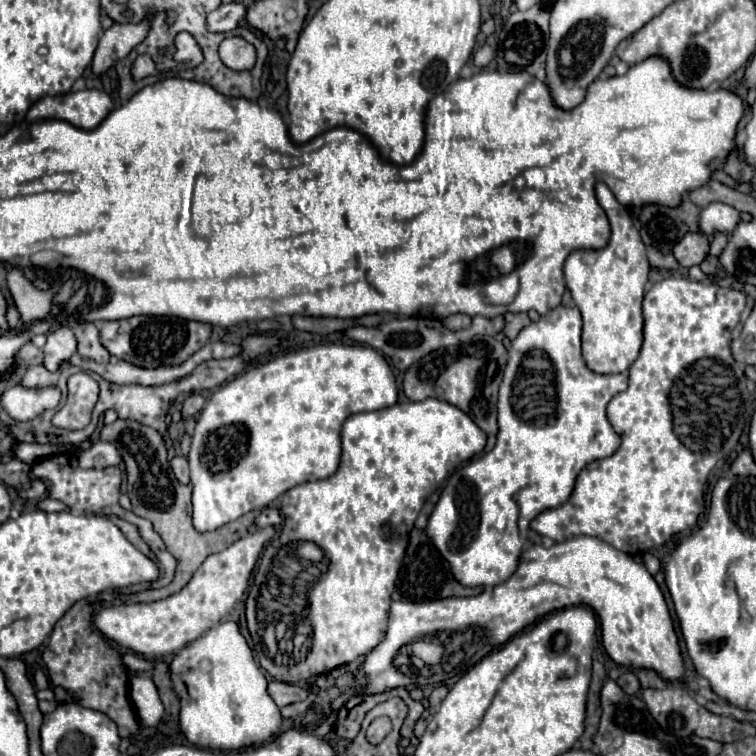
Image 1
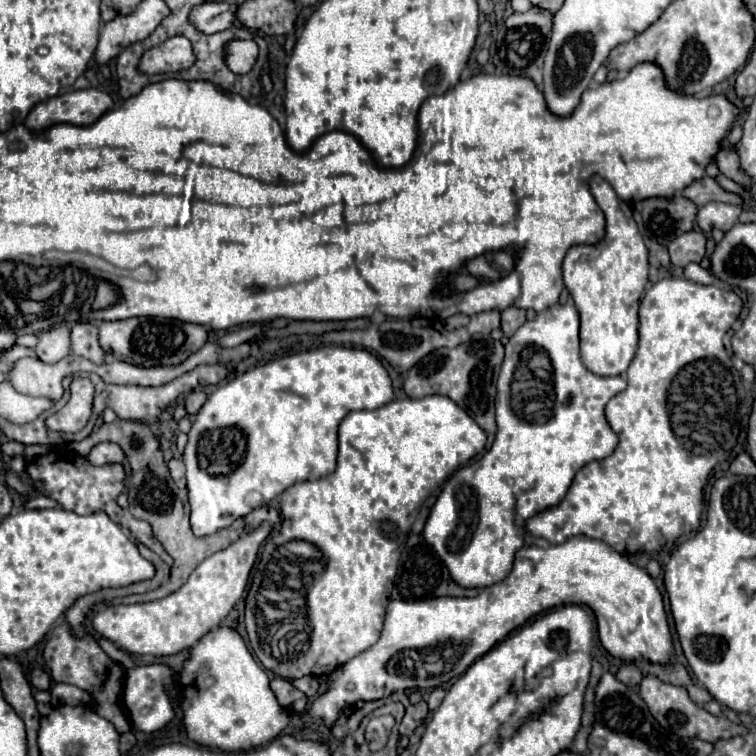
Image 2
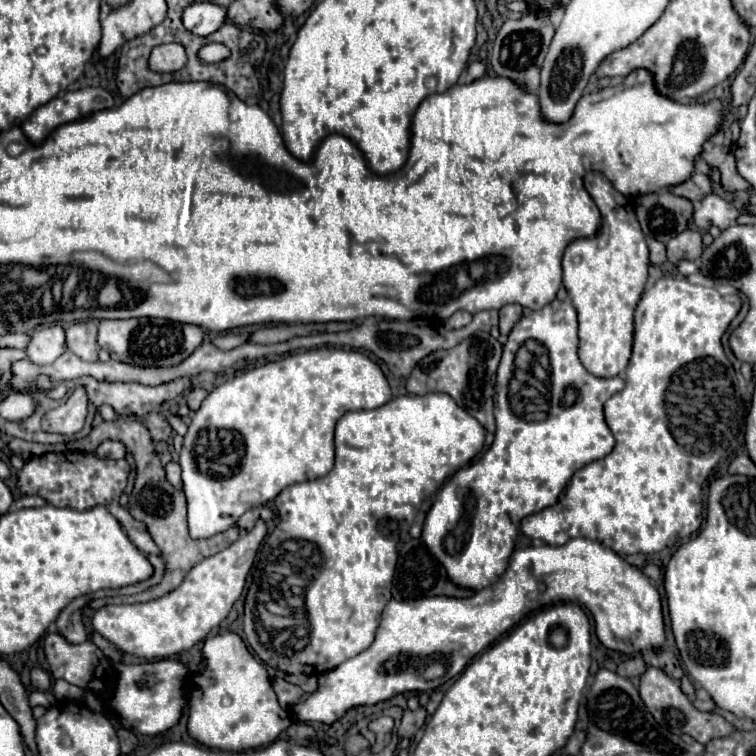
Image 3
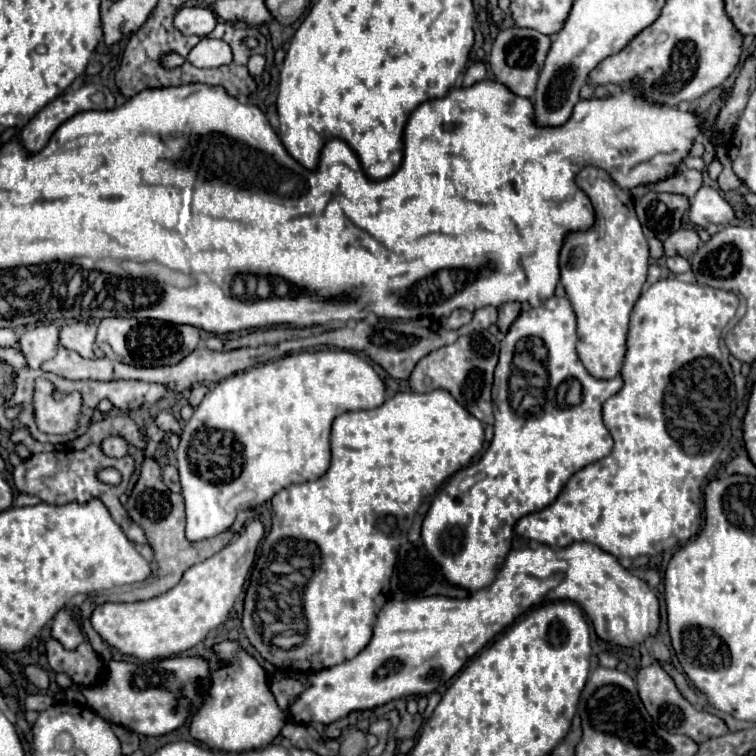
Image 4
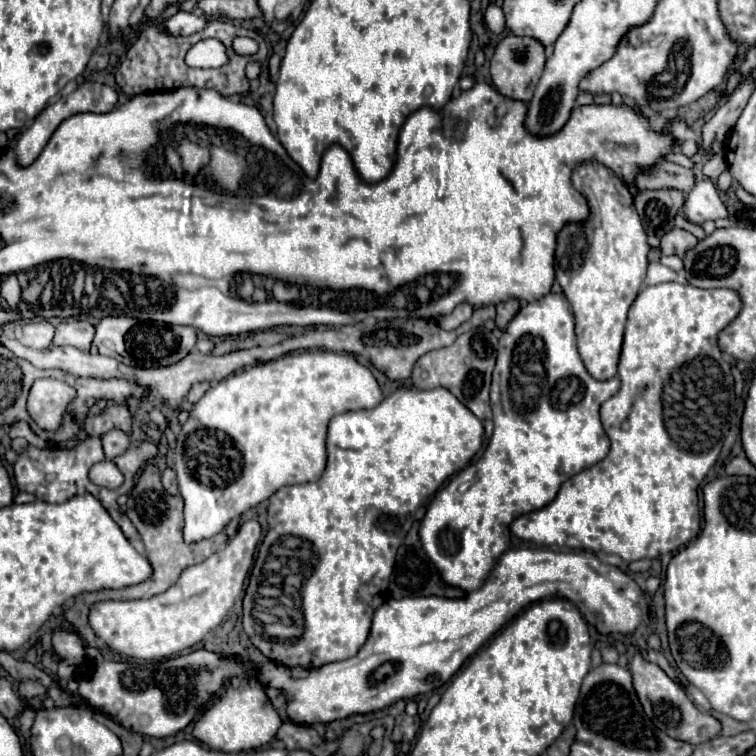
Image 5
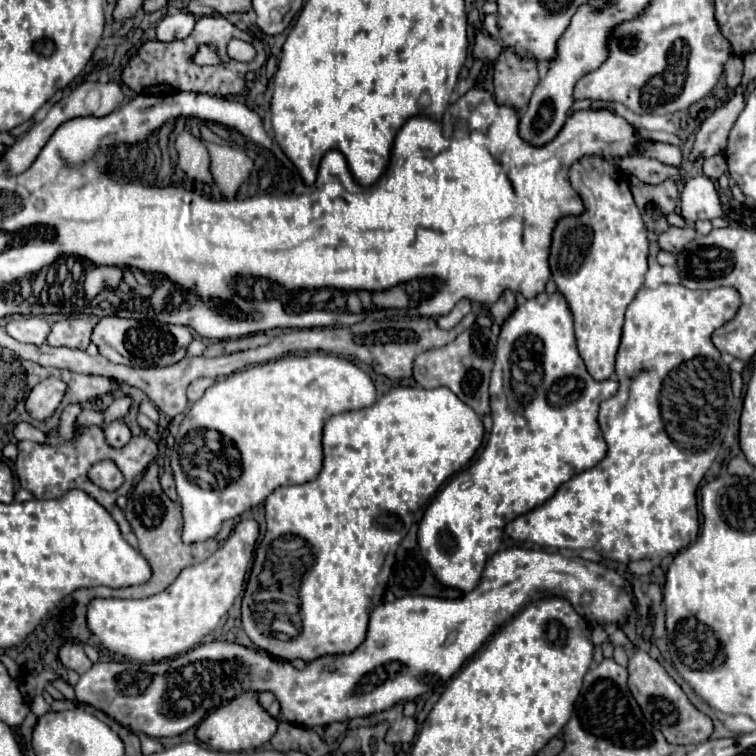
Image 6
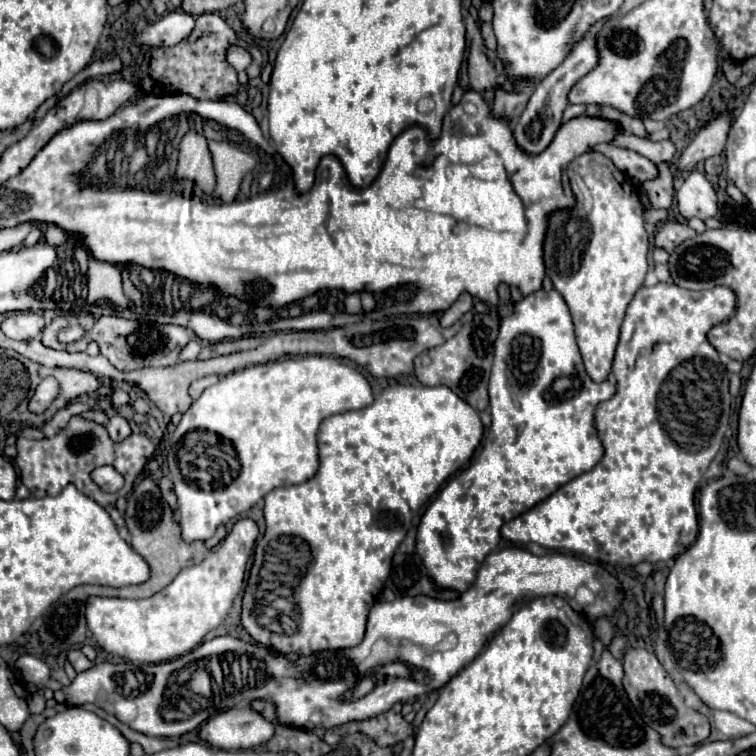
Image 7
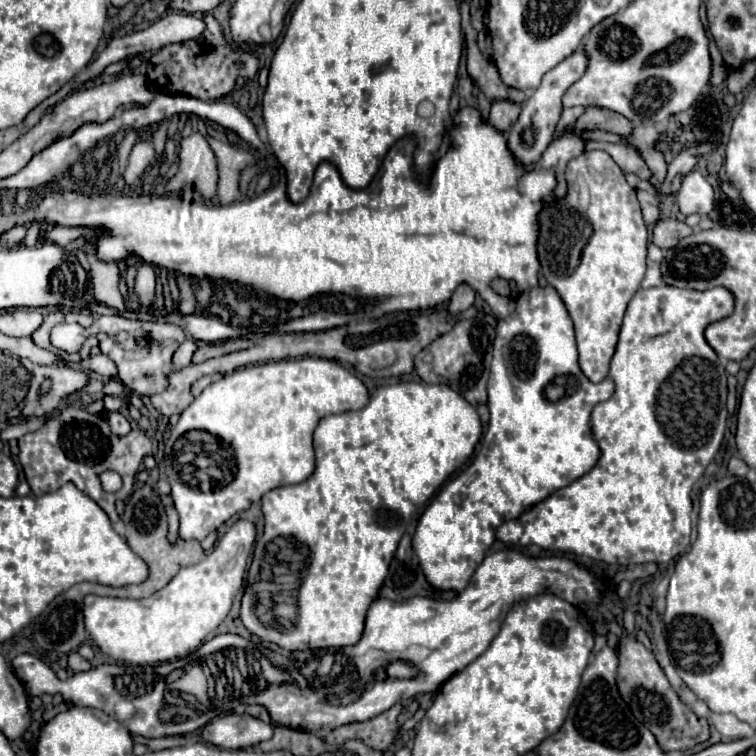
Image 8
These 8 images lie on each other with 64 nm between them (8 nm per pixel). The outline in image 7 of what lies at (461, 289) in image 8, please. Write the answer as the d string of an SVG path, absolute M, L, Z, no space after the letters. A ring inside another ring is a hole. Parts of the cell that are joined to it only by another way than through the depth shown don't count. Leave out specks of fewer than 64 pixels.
M462 292L460 294L460 298L442 314L442 320L440 320L440 324L444 326L444 328L448 328L448 326L452 326L462 314L466 314L468 310L472 308L472 296L468 294L468 292Z

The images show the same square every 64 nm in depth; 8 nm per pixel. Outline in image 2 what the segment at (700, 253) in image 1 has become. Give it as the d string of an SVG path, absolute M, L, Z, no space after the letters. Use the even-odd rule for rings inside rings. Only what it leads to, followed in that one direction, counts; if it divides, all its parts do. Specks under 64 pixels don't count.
M690 230L668 244L670 262L674 266L686 266L690 262L700 262L706 254L706 236L700 230Z

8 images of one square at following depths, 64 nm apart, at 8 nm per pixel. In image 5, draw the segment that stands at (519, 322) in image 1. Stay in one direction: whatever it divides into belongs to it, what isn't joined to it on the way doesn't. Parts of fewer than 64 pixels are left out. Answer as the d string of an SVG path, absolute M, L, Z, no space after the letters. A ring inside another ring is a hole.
M510 298L510 300L506 300L506 302L500 302L498 306L496 306L496 326L500 328L500 330L504 330L506 328L506 324L514 318L514 314L518 312L518 308L520 308L520 302L516 300L516 298Z

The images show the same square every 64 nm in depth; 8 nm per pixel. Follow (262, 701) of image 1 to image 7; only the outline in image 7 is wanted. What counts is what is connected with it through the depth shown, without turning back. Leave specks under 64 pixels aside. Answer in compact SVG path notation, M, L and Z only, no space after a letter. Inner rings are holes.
M232 708L232 710L220 712L218 716L212 716L208 722L204 722L200 726L200 738L204 742L208 742L210 746L216 746L222 750L248 750L248 748L254 748L254 746L268 742L272 736L274 736L274 724L264 720L252 708L244 708L244 710Z

